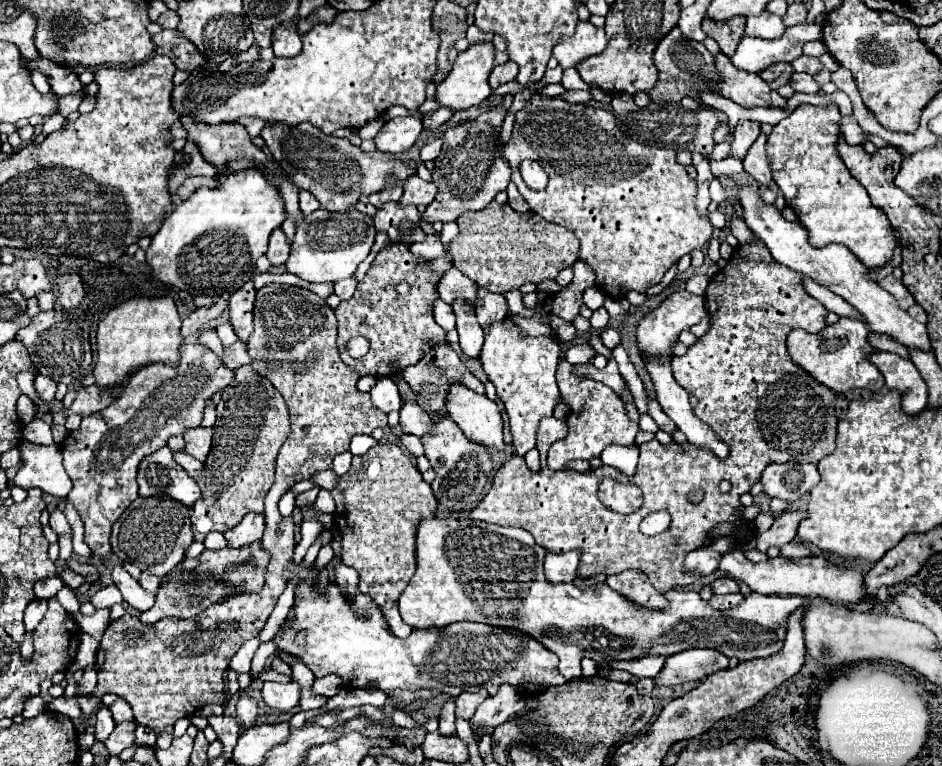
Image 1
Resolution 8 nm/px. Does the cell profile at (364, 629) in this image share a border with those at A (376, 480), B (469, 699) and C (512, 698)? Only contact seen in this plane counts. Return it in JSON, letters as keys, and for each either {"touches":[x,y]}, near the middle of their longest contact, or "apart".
{"A":{"touches":[371,599]},"B":{"touches":[474,691]},"C":{"touches":[513,687]}}

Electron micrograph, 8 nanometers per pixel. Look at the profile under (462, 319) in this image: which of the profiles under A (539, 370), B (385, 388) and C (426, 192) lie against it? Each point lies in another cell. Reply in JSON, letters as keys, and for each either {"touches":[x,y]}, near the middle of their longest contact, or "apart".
{"A":{"touches":[482,344]},"B":"apart","C":"apart"}

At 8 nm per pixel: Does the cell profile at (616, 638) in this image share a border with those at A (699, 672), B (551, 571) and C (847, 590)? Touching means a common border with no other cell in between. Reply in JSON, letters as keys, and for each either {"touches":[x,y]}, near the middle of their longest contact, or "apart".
{"A":{"touches":[701,648]},"B":{"touches":[547,578]},"C":{"touches":[781,594]}}

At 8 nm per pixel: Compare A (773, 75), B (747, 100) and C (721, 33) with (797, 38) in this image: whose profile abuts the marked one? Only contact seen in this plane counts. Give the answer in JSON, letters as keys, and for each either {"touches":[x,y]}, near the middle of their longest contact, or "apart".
{"A":{"touches":[775,64]},"B":{"touches":[741,69]},"C":{"touches":[737,46]}}

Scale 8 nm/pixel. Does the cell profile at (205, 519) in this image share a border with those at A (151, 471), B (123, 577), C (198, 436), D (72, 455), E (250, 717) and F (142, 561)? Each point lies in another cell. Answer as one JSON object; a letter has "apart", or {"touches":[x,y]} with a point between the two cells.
{"A":{"touches":[199,500]},"B":"apart","C":{"touches":[210,446]},"D":{"touches":[231,382]},"E":"apart","F":{"touches":[190,526]}}

